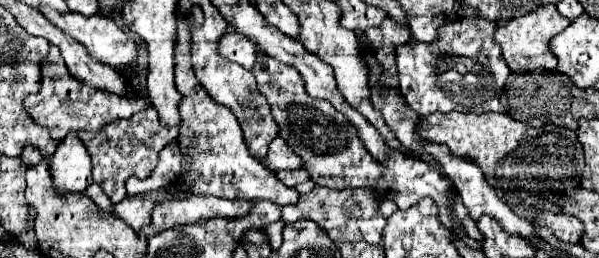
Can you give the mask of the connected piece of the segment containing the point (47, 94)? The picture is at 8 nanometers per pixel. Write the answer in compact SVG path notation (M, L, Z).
M52 45L50 53L48 53L48 61L44 61L44 65L42 65L42 89L34 95L28 95L24 105L38 125L44 125L50 129L50 135L56 137L56 141L64 139L66 133L70 133L70 131L82 131L82 129L96 131L116 119L130 119L134 113L138 113L150 105L146 97L138 95L132 89L134 79L140 75L132 69L122 71L122 75L126 79L126 91L122 95L88 87L82 81L76 81L68 73L68 69L60 57L60 51Z

